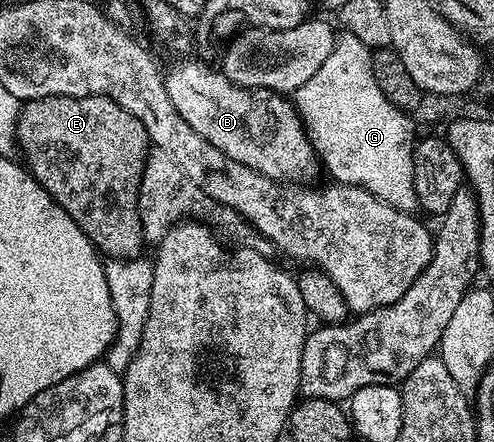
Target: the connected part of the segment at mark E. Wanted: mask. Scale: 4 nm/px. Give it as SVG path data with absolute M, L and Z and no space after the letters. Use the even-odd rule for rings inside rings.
M40 97L20 106L16 148L25 156L25 168L49 192L51 199L55 199L55 203L75 219L98 254L119 261L131 261L142 256L143 238L137 200L151 142L143 123L139 123L135 115L119 107L119 103L110 97Z

